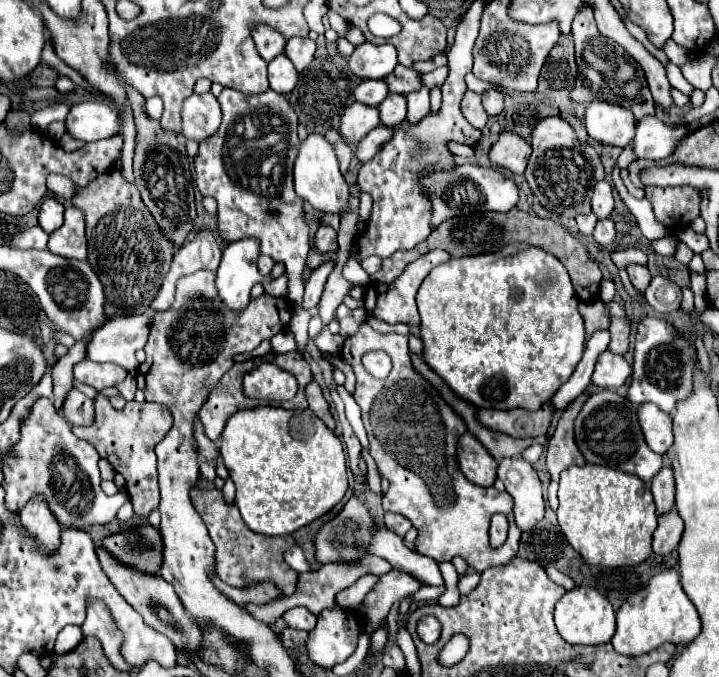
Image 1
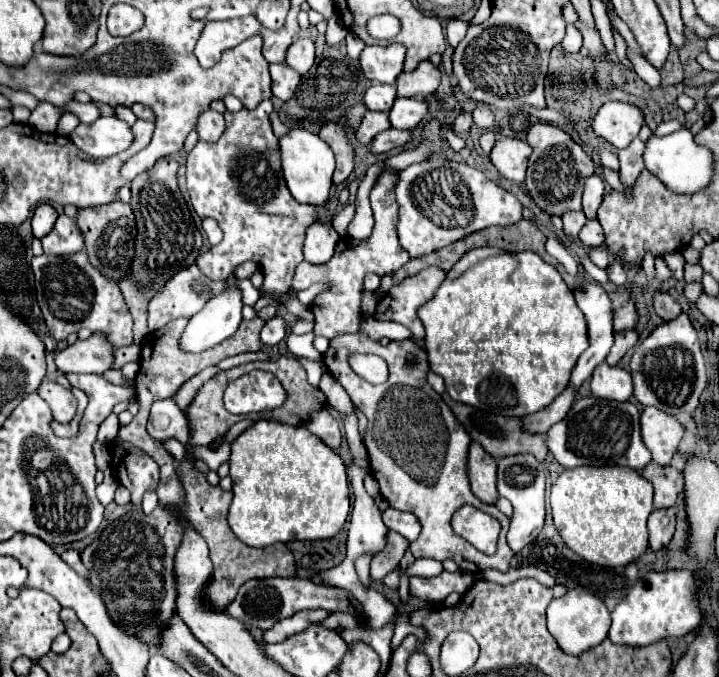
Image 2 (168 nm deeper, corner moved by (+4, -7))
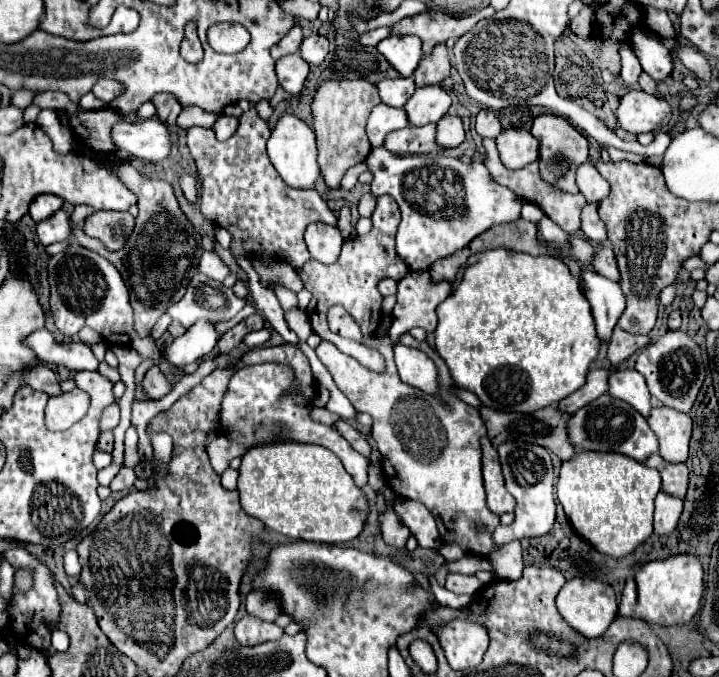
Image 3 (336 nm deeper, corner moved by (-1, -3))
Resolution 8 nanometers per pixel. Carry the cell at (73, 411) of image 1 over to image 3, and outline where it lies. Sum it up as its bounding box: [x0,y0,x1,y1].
[25,364,63,396]

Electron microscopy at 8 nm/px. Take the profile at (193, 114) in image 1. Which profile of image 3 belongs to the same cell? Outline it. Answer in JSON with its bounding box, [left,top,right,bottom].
[213,116,237,140]

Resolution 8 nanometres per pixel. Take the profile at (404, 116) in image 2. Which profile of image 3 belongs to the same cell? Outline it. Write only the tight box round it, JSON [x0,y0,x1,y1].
[405,86,451,126]

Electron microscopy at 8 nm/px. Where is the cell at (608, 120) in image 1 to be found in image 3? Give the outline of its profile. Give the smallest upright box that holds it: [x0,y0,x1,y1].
[617,90,671,134]

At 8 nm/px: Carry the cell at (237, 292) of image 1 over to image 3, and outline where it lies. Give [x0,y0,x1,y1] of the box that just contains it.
[165,320,219,366]

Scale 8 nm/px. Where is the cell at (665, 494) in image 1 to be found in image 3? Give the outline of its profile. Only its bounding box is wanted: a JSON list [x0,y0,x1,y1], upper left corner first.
[645,454,689,498]

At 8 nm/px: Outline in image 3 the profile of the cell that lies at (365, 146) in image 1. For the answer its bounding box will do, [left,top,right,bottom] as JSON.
[385,124,443,154]

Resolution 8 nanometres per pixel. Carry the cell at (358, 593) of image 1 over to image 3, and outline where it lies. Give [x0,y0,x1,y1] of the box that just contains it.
[235,616,283,646]

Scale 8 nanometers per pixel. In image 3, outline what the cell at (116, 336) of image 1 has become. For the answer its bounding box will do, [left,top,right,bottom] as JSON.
[27,328,99,372]

